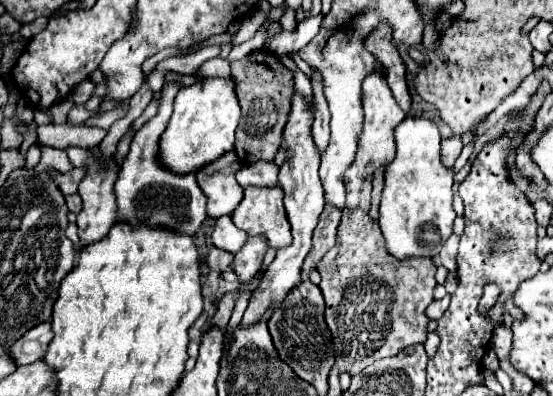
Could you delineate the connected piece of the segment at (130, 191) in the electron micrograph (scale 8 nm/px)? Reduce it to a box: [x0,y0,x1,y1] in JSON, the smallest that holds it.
[114,81,206,233]

